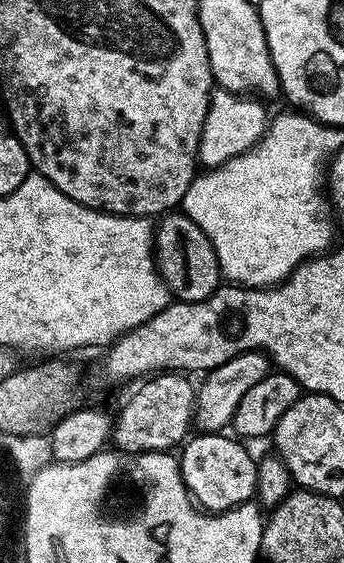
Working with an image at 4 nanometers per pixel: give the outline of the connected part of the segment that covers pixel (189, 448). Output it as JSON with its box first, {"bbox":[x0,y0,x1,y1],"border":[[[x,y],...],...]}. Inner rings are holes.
{"bbox":[179,433,258,513],"border":[[[229,433],[195,435],[179,451],[181,476],[194,504],[206,513],[216,513],[250,502],[257,493],[258,460],[245,448],[248,446]]]}

